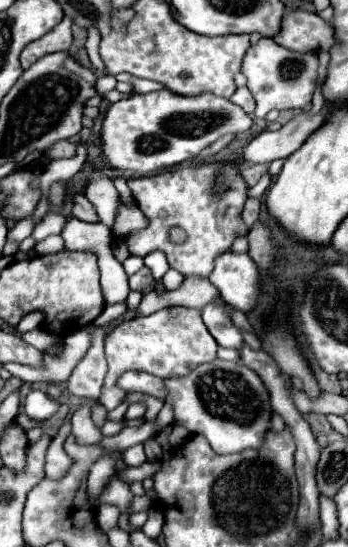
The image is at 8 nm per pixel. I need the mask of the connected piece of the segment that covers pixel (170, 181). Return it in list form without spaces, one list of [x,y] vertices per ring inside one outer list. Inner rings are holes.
[[[205,162],[195,168],[175,168],[153,176],[141,176],[127,180],[131,194],[143,214],[149,218],[149,226],[143,232],[127,236],[125,244],[131,254],[147,256],[153,250],[167,254],[169,266],[181,274],[209,276],[215,256],[229,250],[237,236],[247,234],[247,226],[241,220],[241,210],[247,200],[249,186],[241,176],[239,164]],[[179,226],[187,232],[185,244],[169,242],[169,228]]]

